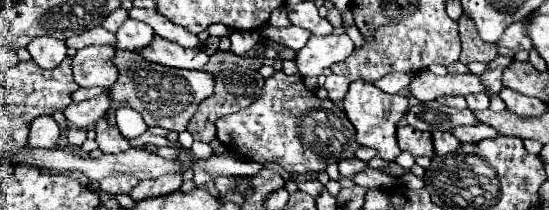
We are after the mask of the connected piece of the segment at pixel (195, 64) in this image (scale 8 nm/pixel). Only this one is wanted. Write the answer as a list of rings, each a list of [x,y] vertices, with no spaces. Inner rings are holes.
[[[155,36],[147,48],[141,48],[139,54],[147,62],[163,64],[169,68],[187,68],[187,70],[205,70],[209,56],[201,48],[183,48],[175,42],[169,42],[161,36]]]

